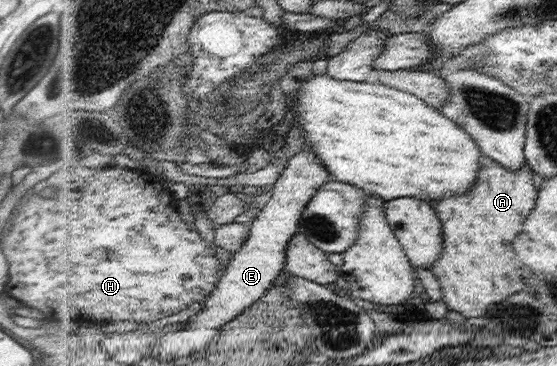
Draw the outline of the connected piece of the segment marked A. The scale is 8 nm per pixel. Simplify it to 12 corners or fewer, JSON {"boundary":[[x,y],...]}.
{"boundary":[[485,154],[477,189],[439,203],[434,273],[485,325],[523,289],[509,245],[535,207],[528,163]]}

